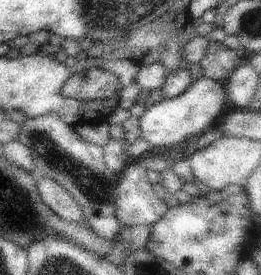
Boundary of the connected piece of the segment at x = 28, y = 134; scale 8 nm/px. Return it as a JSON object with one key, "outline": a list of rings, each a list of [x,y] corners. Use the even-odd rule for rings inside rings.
{"outline":[[[55,112],[39,117],[28,117],[20,124],[18,140],[29,148],[35,172],[61,184],[81,206],[88,232],[105,240],[119,238],[124,225],[117,214],[117,187],[119,176],[105,166],[104,148],[83,140],[74,132],[72,124],[63,122]]]}

